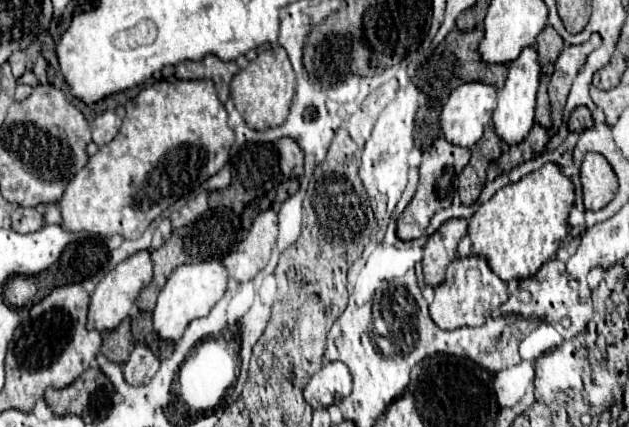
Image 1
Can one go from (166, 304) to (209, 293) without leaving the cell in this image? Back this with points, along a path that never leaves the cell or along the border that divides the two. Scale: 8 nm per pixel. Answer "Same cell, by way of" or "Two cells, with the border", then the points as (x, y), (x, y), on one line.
Same cell, by way of (187, 295)

